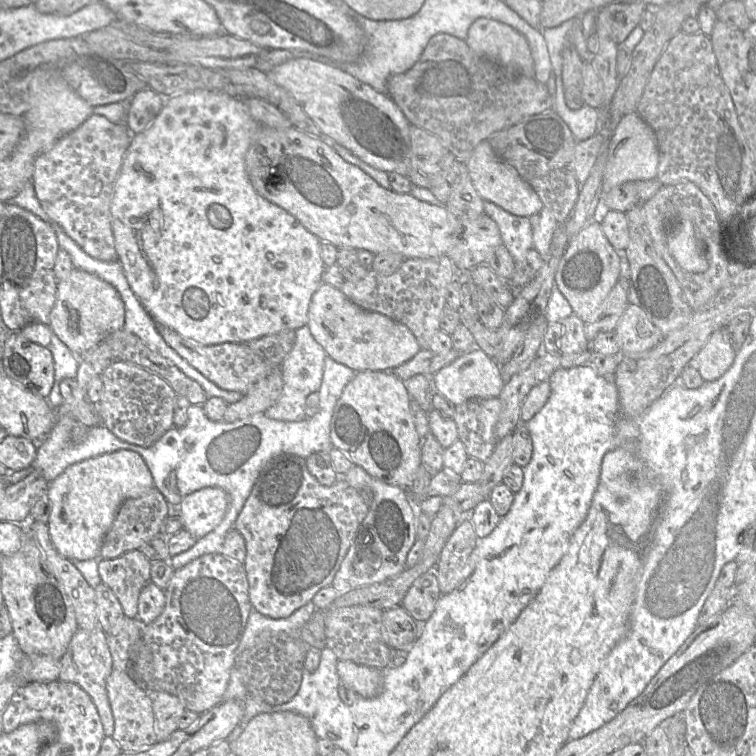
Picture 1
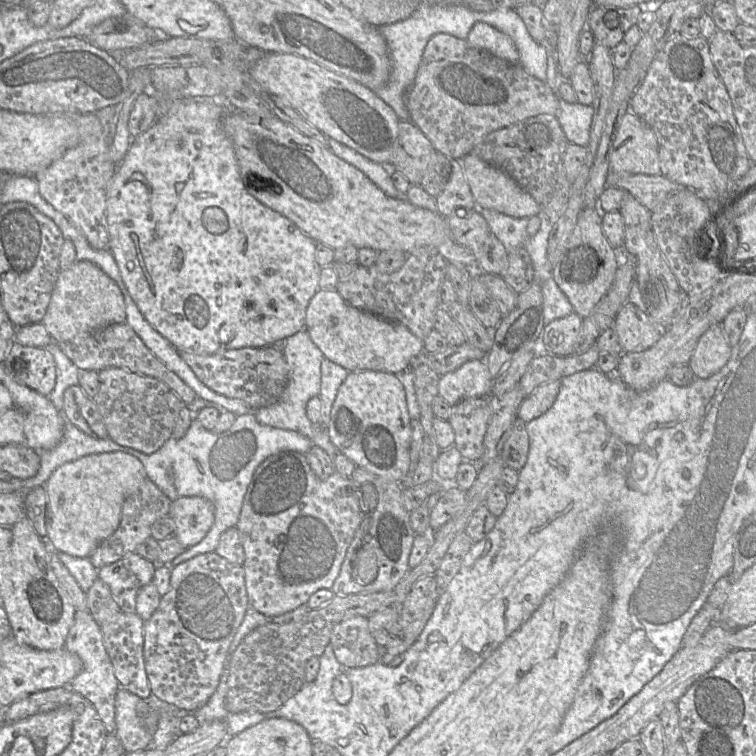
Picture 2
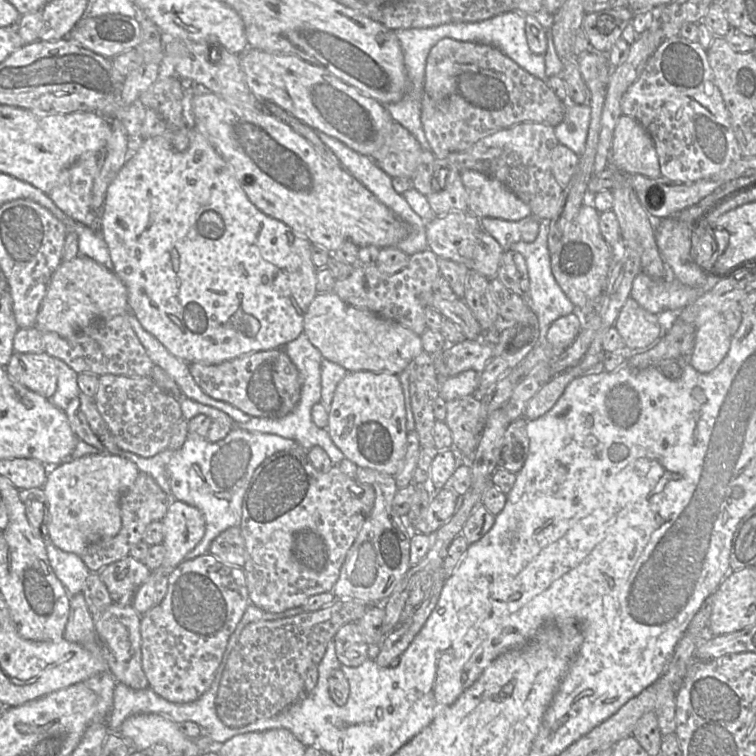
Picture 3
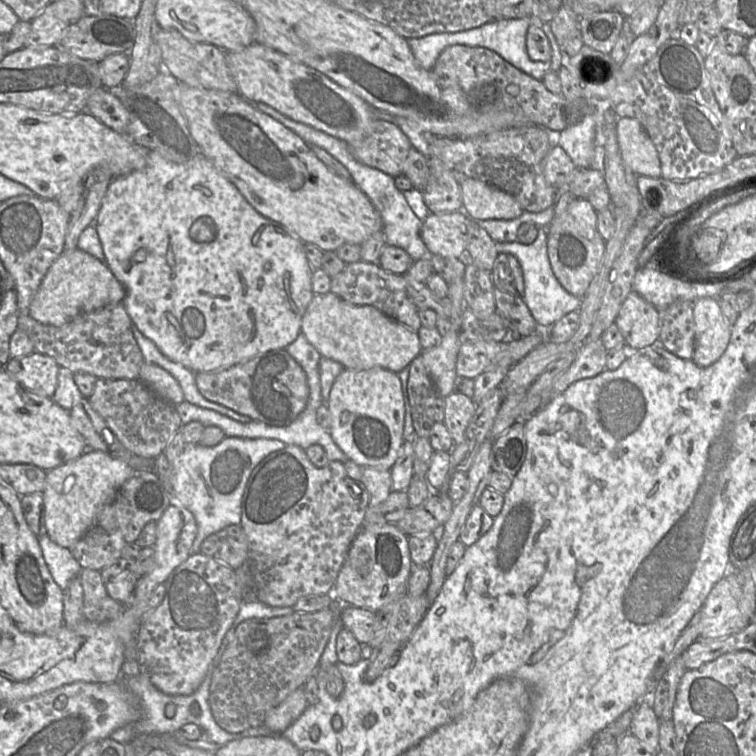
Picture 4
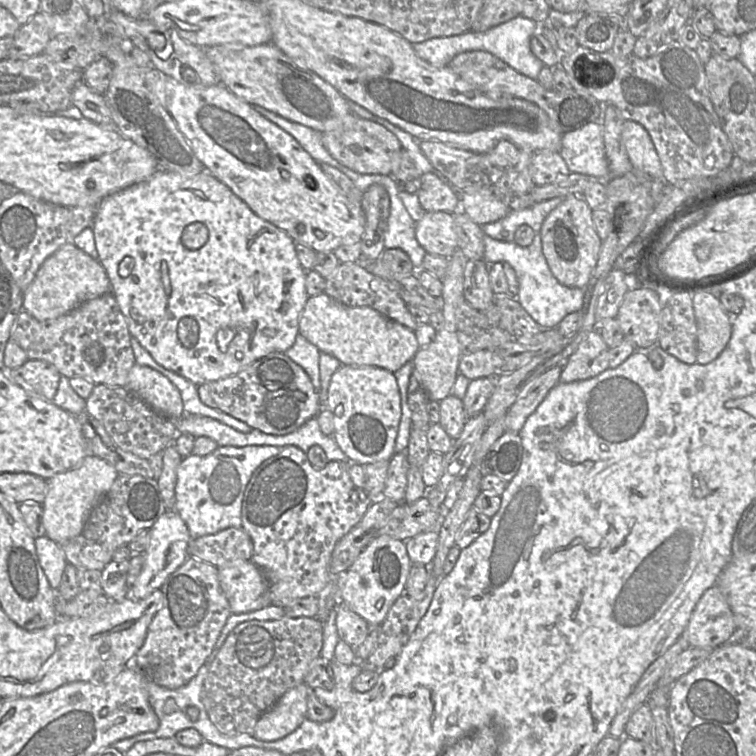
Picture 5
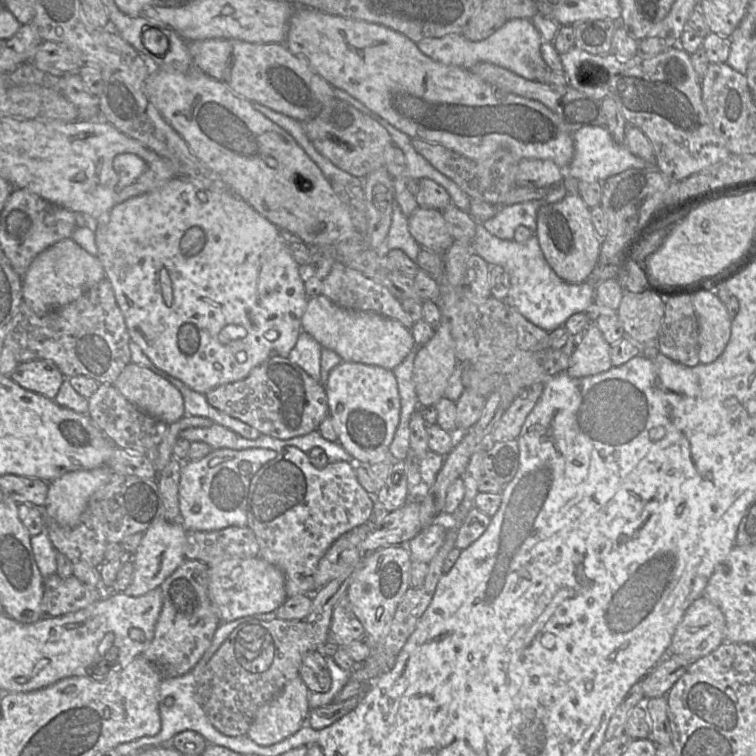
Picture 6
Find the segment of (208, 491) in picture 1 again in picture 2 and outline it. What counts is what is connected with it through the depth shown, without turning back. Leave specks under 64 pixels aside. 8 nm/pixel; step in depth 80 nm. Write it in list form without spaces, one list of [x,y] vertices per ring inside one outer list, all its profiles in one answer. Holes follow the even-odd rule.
[[[200,496],[178,497],[171,502],[169,516],[174,520],[174,536],[187,549],[199,543],[215,520],[215,507]]]

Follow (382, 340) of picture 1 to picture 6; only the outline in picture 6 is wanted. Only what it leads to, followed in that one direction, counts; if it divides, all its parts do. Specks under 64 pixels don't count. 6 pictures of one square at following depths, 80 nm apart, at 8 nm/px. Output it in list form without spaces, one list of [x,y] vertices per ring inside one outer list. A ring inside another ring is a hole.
[[[325,295],[308,297],[301,331],[310,334],[322,348],[336,352],[346,362],[357,362],[393,370],[416,346],[411,331],[396,319],[371,311],[343,308]]]

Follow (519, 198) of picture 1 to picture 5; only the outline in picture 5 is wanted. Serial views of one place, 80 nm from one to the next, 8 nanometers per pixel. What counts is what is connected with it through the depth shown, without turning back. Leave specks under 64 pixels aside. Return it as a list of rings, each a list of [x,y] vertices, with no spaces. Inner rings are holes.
[[[460,193],[465,213],[476,224],[482,226],[504,218],[510,209],[495,197],[484,197],[475,193]]]

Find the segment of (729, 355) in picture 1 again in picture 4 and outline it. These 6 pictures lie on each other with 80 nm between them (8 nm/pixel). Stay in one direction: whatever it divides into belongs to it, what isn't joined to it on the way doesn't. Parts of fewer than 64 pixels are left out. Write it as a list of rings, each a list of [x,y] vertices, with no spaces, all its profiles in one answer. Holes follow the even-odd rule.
[[[701,298],[693,302],[694,353],[692,361],[706,368],[720,359],[731,337],[732,325],[724,317],[718,298]]]

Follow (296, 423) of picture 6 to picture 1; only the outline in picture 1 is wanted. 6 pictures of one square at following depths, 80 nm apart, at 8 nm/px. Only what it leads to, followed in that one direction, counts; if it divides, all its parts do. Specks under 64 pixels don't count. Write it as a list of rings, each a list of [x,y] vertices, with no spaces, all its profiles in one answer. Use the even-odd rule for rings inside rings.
[[[156,322],[156,328],[166,343],[170,345],[190,365],[221,389],[236,391],[245,395],[258,381],[267,377],[275,368],[254,353],[246,343],[201,344],[186,338],[173,328]]]

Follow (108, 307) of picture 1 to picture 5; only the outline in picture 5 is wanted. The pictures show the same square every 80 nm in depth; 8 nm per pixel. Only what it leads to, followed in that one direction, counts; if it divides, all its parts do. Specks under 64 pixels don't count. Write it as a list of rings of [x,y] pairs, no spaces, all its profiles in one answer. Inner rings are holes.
[[[67,241],[50,255],[38,269],[33,281],[23,291],[23,309],[39,321],[58,318],[87,300],[111,292],[111,282],[98,259]]]

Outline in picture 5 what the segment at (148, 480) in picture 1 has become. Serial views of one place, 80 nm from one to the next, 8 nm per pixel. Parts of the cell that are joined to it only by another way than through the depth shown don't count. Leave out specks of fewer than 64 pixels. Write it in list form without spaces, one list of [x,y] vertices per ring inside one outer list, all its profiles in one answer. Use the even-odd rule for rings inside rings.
[[[92,454],[85,457],[77,467],[47,479],[47,493],[42,503],[45,535],[59,544],[78,536],[91,511],[118,476],[119,472],[113,465]]]

